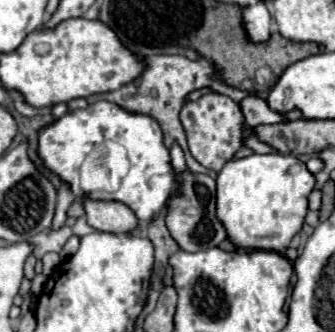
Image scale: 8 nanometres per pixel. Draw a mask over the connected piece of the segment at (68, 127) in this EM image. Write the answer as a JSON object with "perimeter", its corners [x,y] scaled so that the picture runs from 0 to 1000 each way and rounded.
{"perimeter":[[[296,301],[284,313],[266,313],[260,325],[206,331],[182,355],[158,361],[152,373],[122,380],[110,464],[140,512],[170,524],[176,542],[200,548],[224,590],[242,590],[236,584],[242,494],[260,482],[260,470],[278,452],[290,452],[313,428],[343,428],[373,446],[385,512],[361,536],[343,578],[266,578],[266,596],[278,590],[278,596],[325,602],[331,590],[343,590],[349,608],[379,614],[403,639],[415,669],[445,669],[487,627],[522,554],[504,452],[487,434],[487,398],[475,386],[475,367],[457,349],[379,337],[373,325],[355,325],[349,313]]]}

